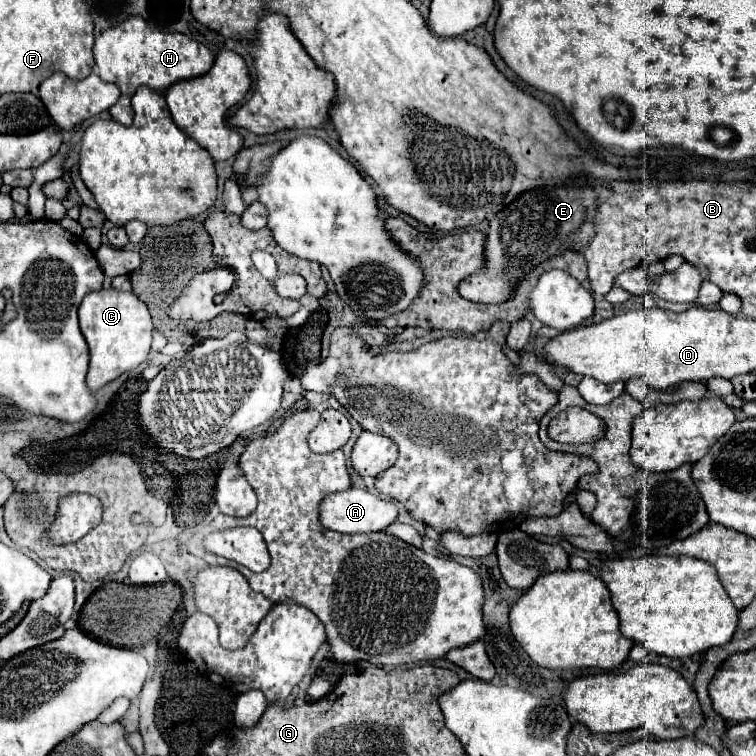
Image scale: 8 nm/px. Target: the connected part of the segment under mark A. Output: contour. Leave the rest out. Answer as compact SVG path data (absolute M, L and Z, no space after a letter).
M352 487L350 491L342 491L336 495L328 495L320 503L320 521L324 527L338 531L338 533L374 533L384 531L398 519L398 507L390 499L380 499L364 489Z

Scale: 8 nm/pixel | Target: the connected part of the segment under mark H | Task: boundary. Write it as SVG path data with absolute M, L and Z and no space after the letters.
M142 17L128 19L118 27L110 27L102 31L94 43L94 59L96 59L96 67L94 67L96 73L104 81L116 83L122 91L120 99L108 109L112 119L122 125L132 123L134 111L130 107L130 99L140 85L146 85L154 91L166 91L172 83L180 79L204 75L214 63L214 55L206 45L186 37L184 33L158 31L150 27Z

